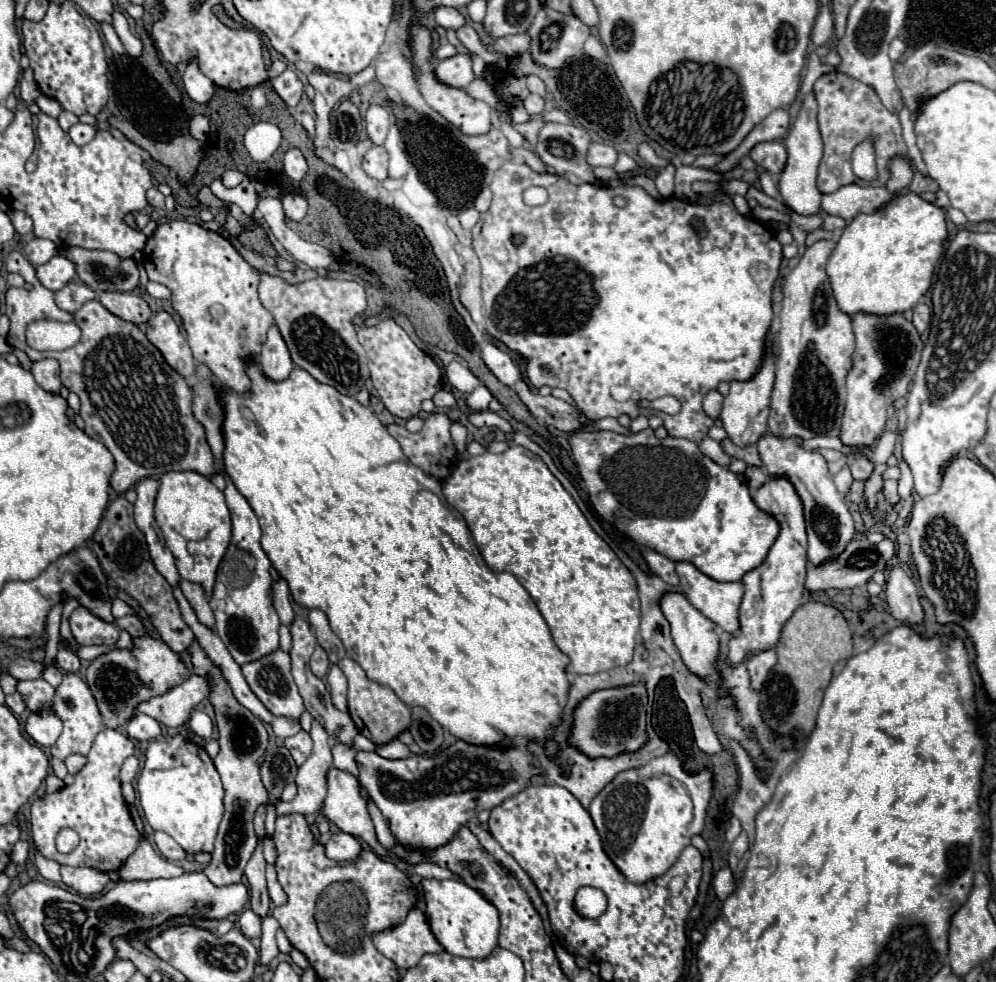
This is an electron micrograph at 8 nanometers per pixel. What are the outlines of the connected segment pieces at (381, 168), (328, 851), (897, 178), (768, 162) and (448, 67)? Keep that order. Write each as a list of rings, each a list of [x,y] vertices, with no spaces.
[[[371,147],[363,159],[363,171],[371,177],[371,179],[385,179],[387,177],[387,161],[389,155],[383,147]]]
[[[337,831],[331,835],[331,839],[325,845],[325,855],[333,861],[353,861],[361,853],[361,843],[343,831]]]
[[[895,157],[891,161],[891,165],[889,165],[889,169],[891,169],[891,179],[887,181],[885,187],[891,189],[893,193],[907,189],[909,183],[911,183],[911,179],[913,179],[913,171],[911,171],[909,163],[905,159],[901,159],[901,157]]]
[[[767,141],[767,143],[757,143],[751,151],[749,157],[763,169],[779,175],[783,171],[783,165],[787,161],[787,151],[779,141]]]
[[[457,53],[457,55],[449,57],[449,59],[443,59],[443,61],[435,63],[433,65],[433,71],[435,71],[437,79],[443,81],[445,85],[465,89],[475,79],[473,69],[471,69],[471,63],[473,63],[473,57],[471,55]]]

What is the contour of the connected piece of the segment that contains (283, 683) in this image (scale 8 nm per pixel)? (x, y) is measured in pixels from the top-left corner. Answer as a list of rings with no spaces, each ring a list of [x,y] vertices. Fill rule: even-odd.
[[[273,651],[257,661],[251,661],[251,663],[245,663],[241,667],[251,691],[259,697],[259,701],[275,715],[285,715],[285,717],[293,717],[293,719],[299,719],[301,713],[305,711],[305,705],[303,705],[303,699],[301,695],[297,693],[297,685],[293,681],[293,675],[291,675],[291,659],[289,659],[289,653],[285,651]]]

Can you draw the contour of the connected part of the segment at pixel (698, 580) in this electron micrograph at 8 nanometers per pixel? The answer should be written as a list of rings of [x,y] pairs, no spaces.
[[[677,563],[683,595],[689,603],[709,617],[723,631],[735,635],[739,631],[739,605],[743,599],[743,583],[719,583],[703,575],[691,563]]]

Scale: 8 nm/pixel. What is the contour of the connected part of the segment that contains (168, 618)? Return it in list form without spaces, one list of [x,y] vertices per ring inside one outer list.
[[[119,497],[119,499],[111,501],[109,507],[105,509],[103,519],[101,519],[101,523],[99,523],[99,527],[93,535],[91,549],[97,555],[103,571],[119,585],[119,589],[123,589],[129,597],[133,597],[147,611],[147,615],[149,615],[155,631],[159,633],[159,637],[171,649],[175,649],[175,653],[185,653],[187,645],[193,641],[193,631],[183,621],[183,615],[179,611],[179,603],[173,595],[173,587],[155,569],[151,557],[149,557],[145,535],[135,525],[133,505],[125,497]]]

